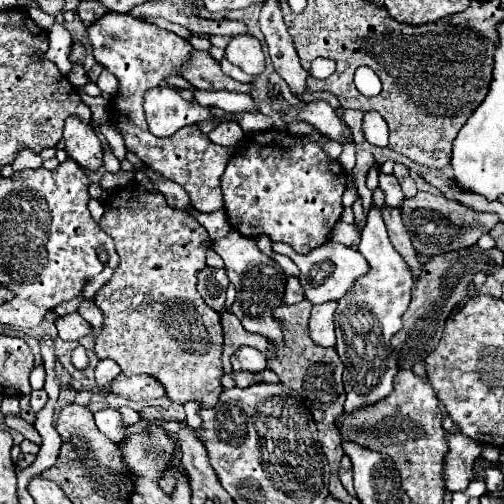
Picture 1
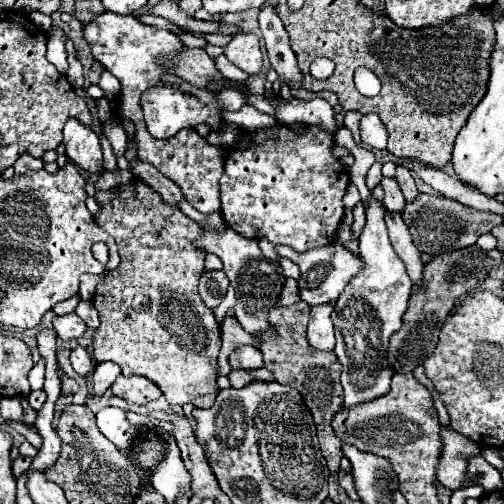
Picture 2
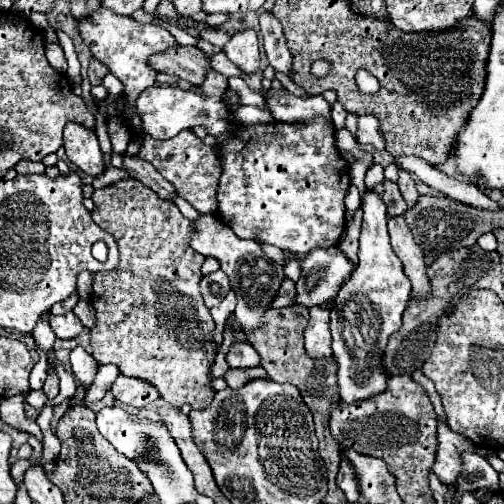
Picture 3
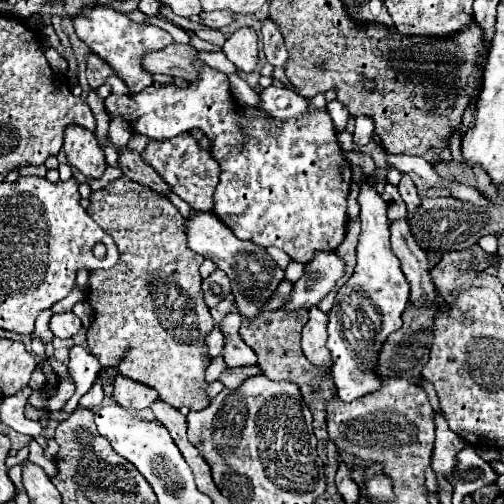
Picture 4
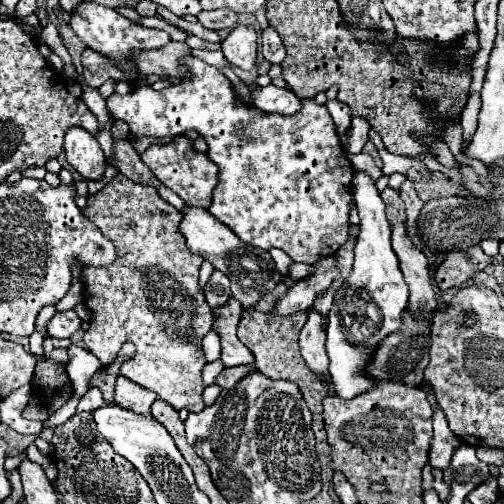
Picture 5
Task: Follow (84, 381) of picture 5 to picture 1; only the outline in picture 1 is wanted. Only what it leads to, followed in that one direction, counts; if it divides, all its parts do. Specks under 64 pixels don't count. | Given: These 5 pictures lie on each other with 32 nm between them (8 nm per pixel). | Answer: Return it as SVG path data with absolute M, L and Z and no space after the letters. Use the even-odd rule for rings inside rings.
M78 346L76 350L72 350L72 364L74 364L76 370L86 370L86 368L88 368L90 360L88 360L86 350L84 350L82 346Z

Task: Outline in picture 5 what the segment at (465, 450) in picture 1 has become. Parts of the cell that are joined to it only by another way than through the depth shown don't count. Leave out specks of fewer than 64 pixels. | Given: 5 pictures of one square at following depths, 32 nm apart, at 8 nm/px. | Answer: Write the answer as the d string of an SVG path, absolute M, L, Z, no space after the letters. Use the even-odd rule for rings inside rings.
M440 408L432 410L432 422L434 422L434 434L432 434L432 444L430 444L428 460L430 460L430 466L444 470L450 464L450 458L452 458L454 450L462 442L448 428L446 416L444 416L444 412Z

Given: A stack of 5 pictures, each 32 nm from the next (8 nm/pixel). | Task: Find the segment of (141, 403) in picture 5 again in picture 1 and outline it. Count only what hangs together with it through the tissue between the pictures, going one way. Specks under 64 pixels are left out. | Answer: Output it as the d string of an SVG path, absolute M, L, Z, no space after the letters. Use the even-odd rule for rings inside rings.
M120 374L112 382L112 394L122 396L130 402L148 402L148 400L164 396L164 388L160 388L160 382L156 382L154 378L146 374L130 376L130 378Z

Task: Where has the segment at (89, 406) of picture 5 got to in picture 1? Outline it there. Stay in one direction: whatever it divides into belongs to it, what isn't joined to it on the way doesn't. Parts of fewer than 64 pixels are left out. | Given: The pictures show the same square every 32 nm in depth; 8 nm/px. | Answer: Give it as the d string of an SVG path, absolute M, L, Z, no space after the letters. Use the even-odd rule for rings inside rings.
M98 360L96 374L94 374L96 388L98 390L104 390L118 374L120 374L120 366L114 360Z

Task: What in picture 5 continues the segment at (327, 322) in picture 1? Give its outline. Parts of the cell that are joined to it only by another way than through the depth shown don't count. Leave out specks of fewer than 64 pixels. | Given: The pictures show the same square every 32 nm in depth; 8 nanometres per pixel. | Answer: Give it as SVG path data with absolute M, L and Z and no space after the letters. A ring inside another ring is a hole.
M314 310L308 314L308 322L300 330L300 354L308 368L318 376L318 380L330 384L328 376L328 354L326 354L326 332L322 328L322 316Z

